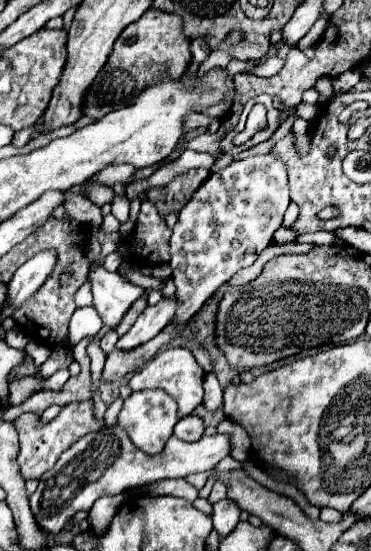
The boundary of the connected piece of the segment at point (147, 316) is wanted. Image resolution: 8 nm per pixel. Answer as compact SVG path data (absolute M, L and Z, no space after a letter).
M172 296L172 298L162 298L158 304L144 308L144 312L138 316L138 320L128 330L128 334L124 334L118 340L116 348L130 350L152 340L164 326L172 322L176 306L178 306L178 296Z

